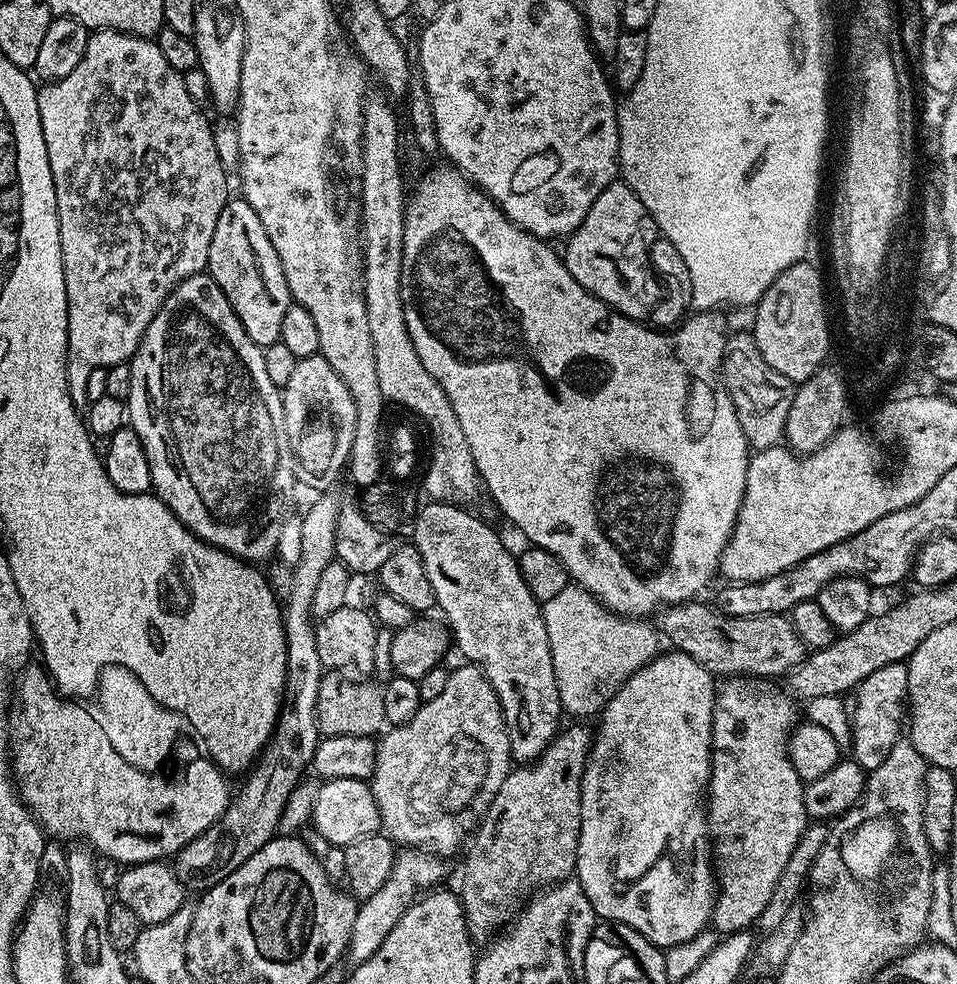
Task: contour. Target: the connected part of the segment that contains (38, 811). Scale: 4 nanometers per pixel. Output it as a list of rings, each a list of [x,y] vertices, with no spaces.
[[[33,666],[25,667],[23,671],[19,673],[18,695],[11,701],[8,710],[10,767],[21,800],[23,800],[24,804],[28,807],[29,812],[35,816],[36,823],[44,829],[49,837],[57,836],[60,840],[72,840],[68,842],[83,842],[93,853],[99,854],[101,857],[104,855],[108,860],[117,860],[120,866],[127,866],[129,864],[145,864],[151,860],[164,860],[165,858],[175,857],[176,853],[181,852],[191,840],[198,838],[206,830],[210,830],[210,826],[214,826],[214,822],[218,822],[218,818],[222,818],[222,814],[233,799],[234,792],[233,789],[228,789],[229,777],[221,772],[220,769],[212,763],[211,759],[204,758],[204,761],[200,764],[200,772],[187,772],[184,768],[176,768],[169,776],[160,776],[161,774],[149,774],[140,771],[140,769],[135,768],[133,764],[125,762],[122,758],[122,754],[118,754],[114,750],[110,738],[106,738],[106,730],[102,730],[102,728],[98,726],[98,722],[87,713],[82,705],[54,691],[54,685],[43,667],[32,667]]]

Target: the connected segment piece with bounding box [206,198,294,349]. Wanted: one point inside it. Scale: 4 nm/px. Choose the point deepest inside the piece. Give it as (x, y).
(242, 260)

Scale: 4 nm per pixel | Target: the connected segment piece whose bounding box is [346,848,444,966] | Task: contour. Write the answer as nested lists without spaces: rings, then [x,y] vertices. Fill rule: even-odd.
[[[401,849],[396,856],[395,864],[391,868],[390,878],[382,884],[377,893],[361,901],[357,907],[351,938],[346,949],[347,959],[351,965],[357,965],[370,958],[385,941],[386,934],[397,925],[399,918],[422,893],[431,891],[444,880],[444,868],[441,857],[421,852],[419,849]]]

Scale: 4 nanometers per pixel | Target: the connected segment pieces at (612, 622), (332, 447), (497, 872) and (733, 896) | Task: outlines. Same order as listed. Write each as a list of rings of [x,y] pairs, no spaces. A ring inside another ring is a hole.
[[[567,586],[550,601],[544,602],[542,611],[546,622],[546,638],[550,638],[550,658],[554,662],[554,678],[558,682],[560,707],[567,715],[569,712],[570,715],[576,716],[572,718],[595,717],[621,684],[627,682],[639,668],[661,655],[661,637],[647,619],[618,616],[604,607],[599,600],[595,600],[585,588]]]
[[[322,355],[308,356],[305,360],[297,360],[294,366],[294,374],[290,382],[282,389],[284,398],[284,421],[286,422],[286,434],[292,447],[292,456],[296,459],[299,468],[298,476],[308,488],[320,488],[316,490],[328,490],[332,483],[340,476],[340,471],[345,471],[348,456],[354,446],[354,398],[350,398],[350,390],[346,390],[346,382],[334,374],[334,366],[326,362]]]
[[[576,722],[573,724],[576,724],[573,728],[565,727],[563,730],[557,732],[555,738],[550,742],[550,746],[546,746],[546,750],[537,760],[521,763],[509,771],[506,782],[502,782],[502,786],[498,786],[498,794],[494,794],[494,802],[490,802],[490,806],[486,810],[483,820],[480,821],[478,827],[475,829],[474,835],[471,837],[470,843],[467,845],[467,848],[469,848],[468,853],[464,856],[464,877],[460,880],[458,895],[460,905],[464,907],[464,917],[466,918],[468,933],[470,933],[473,941],[477,945],[487,945],[490,938],[495,937],[519,913],[522,905],[533,894],[539,893],[541,890],[553,884],[560,884],[562,881],[569,879],[576,871],[578,834],[580,833],[580,779],[582,778],[584,767],[588,761],[588,749],[592,747],[594,732],[591,727],[583,728],[580,725],[583,723]]]
[[[728,678],[723,683],[719,685],[712,715],[712,776],[708,779],[706,807],[712,867],[718,889],[710,924],[717,933],[731,934],[751,929],[751,924],[760,920],[810,817],[804,805],[805,781],[800,779],[788,757],[788,737],[798,720],[793,697],[776,688],[763,688],[763,683],[752,678]]]

